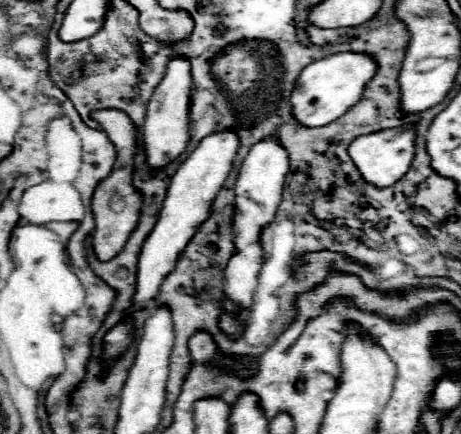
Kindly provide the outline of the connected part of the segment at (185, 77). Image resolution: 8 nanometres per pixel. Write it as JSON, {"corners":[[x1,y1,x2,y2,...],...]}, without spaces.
{"corners":[[172,58,166,66,166,74,156,86,146,112,146,122,142,126,146,158,150,168,160,168,178,158,190,142,190,94,192,92,192,74,190,62,186,58]]}

